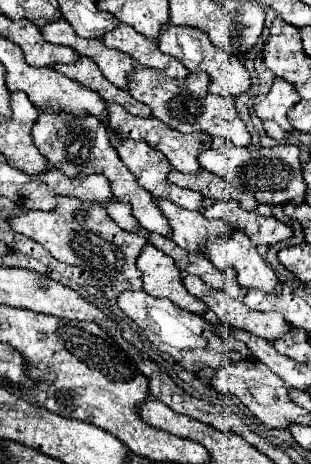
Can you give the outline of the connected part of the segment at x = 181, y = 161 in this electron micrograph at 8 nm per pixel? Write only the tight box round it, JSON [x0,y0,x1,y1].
[106,102,212,174]

